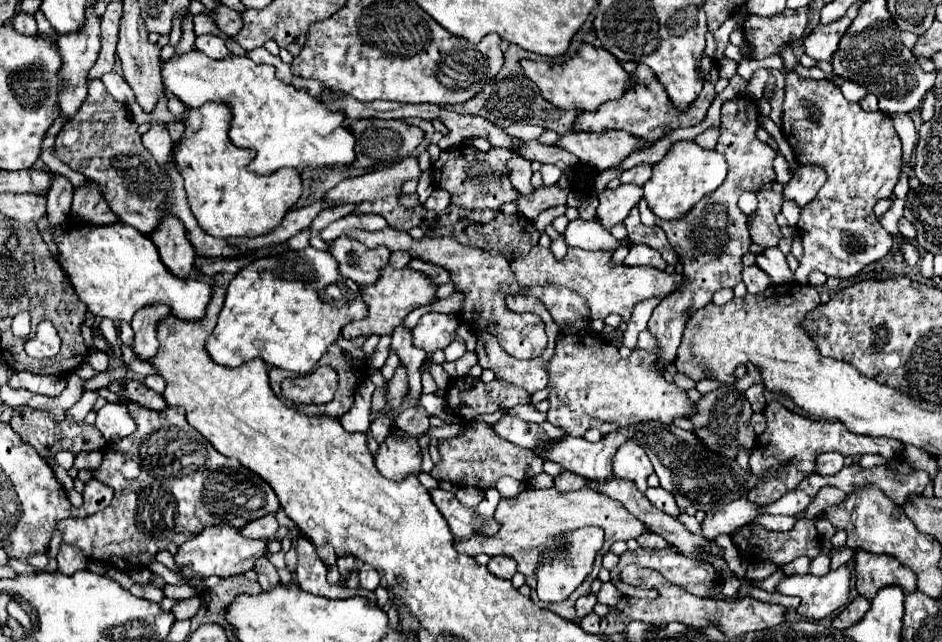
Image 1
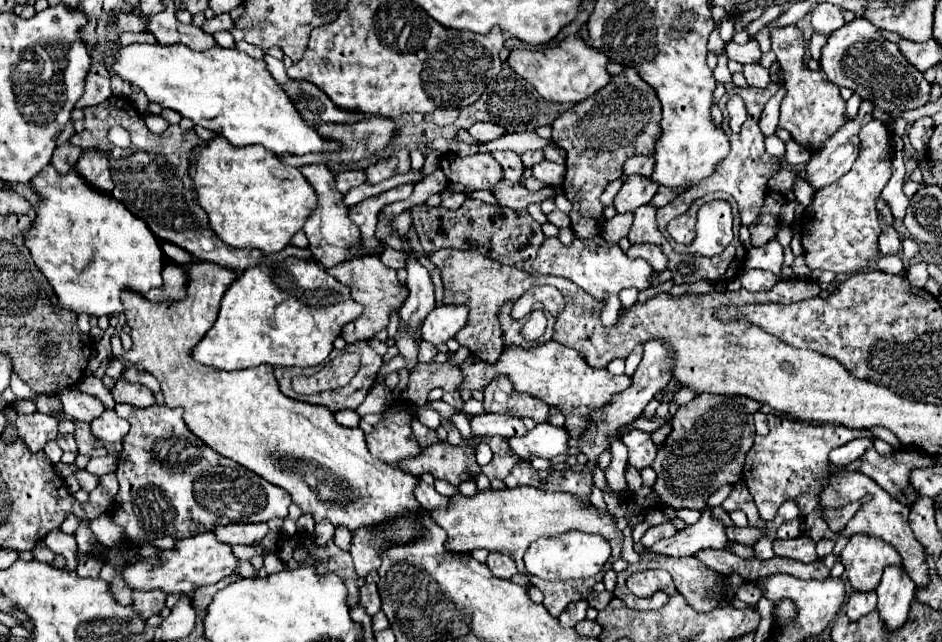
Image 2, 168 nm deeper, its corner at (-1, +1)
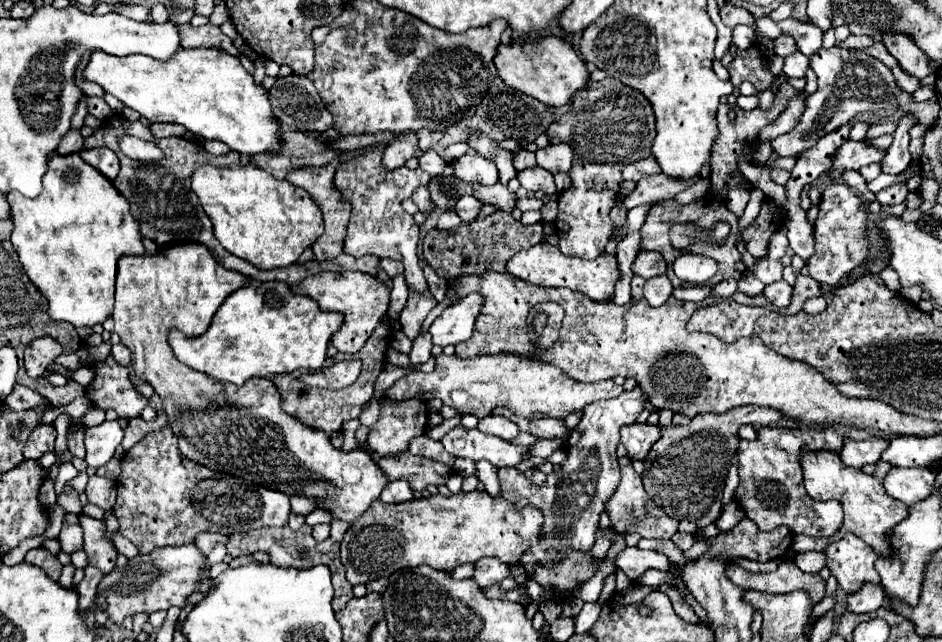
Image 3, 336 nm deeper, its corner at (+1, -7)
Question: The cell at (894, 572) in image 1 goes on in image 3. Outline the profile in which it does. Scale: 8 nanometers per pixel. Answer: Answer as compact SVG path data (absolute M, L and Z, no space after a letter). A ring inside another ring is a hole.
M844 534L842 540L832 542L824 550L828 558L828 568L838 580L844 592L858 592L862 584L880 584L880 576L874 568L878 554L854 534Z

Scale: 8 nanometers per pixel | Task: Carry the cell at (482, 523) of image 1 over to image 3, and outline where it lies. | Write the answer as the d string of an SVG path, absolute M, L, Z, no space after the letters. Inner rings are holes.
M392 480L386 484L386 488L380 494L382 502L388 504L396 504L396 502L404 502L404 500L412 500L412 488L404 482L404 480Z

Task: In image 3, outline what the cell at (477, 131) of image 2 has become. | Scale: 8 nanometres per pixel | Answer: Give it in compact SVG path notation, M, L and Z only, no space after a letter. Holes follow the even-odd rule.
M460 142L460 144L448 146L446 150L442 150L442 158L444 158L448 164L452 164L452 162L458 160L466 150L468 150L468 144L466 144L466 142Z

